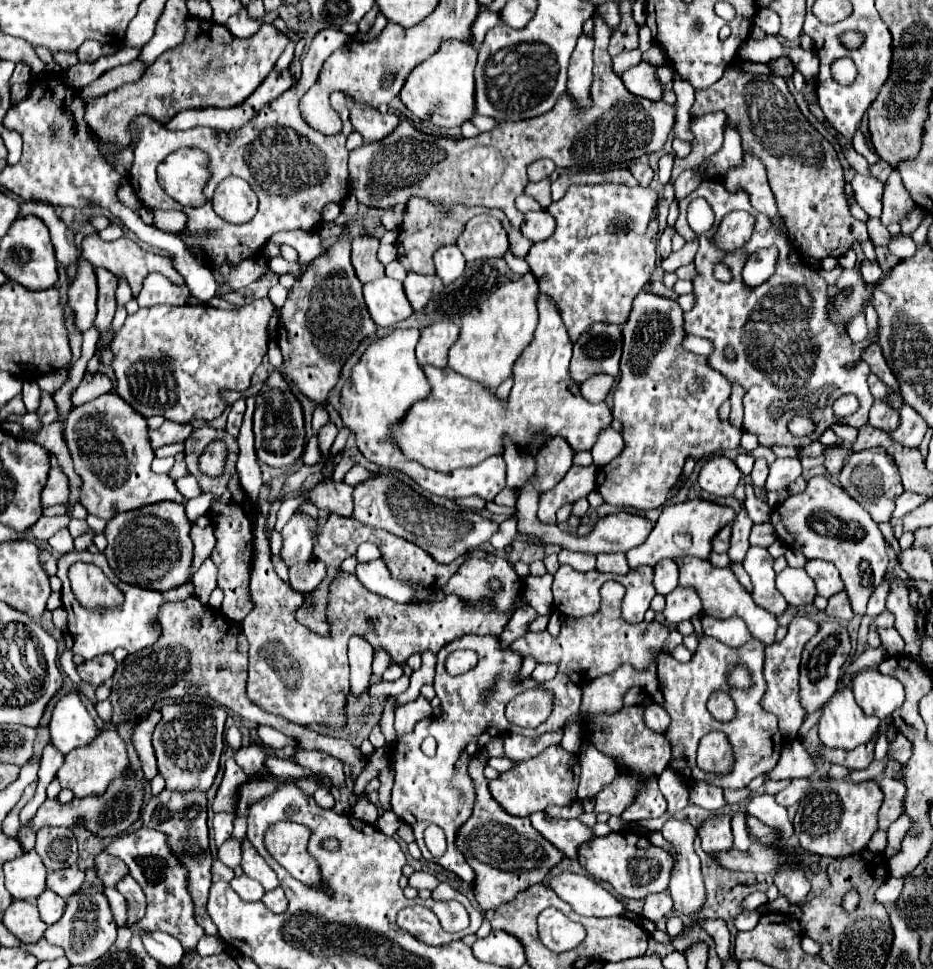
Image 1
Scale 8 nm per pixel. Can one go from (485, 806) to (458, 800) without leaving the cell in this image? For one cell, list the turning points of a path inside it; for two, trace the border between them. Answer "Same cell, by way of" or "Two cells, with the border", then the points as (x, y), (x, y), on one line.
Two cells, with the border (457, 841), (459, 830), (462, 828), (462, 825), (466, 824), (466, 821), (469, 821), (477, 801), (475, 783), (469, 774), (469, 764), (471, 763)

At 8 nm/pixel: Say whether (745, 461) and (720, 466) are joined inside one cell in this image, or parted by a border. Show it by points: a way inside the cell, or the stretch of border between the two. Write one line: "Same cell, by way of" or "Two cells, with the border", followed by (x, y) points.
Two cells, with the border (734, 460), (734, 463), (738, 466), (738, 469), (740, 469), (745, 478)

